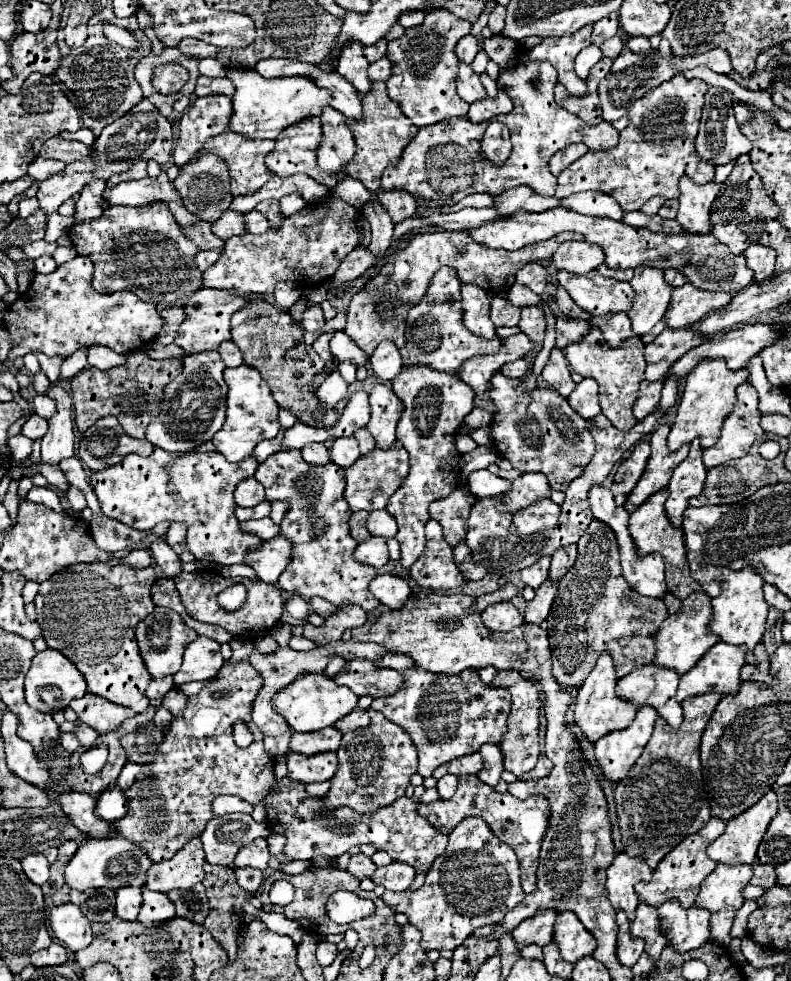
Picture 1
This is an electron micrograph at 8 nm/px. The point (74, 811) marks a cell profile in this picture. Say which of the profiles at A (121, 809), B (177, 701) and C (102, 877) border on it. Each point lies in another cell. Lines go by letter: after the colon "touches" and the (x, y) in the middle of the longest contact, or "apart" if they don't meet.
A: touches (98, 815)
B: apart
C: touches (101, 838)

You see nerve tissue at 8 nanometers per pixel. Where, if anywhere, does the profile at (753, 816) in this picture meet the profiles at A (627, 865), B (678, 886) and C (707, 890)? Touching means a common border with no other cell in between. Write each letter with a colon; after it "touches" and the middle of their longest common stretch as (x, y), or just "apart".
A: apart
B: touches (712, 841)
C: touches (735, 863)

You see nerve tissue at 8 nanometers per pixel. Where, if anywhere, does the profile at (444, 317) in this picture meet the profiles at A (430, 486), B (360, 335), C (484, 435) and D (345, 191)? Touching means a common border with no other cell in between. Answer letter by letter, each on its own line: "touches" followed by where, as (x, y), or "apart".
A: touches (432, 368)
B: touches (421, 300)
C: apart
D: apart

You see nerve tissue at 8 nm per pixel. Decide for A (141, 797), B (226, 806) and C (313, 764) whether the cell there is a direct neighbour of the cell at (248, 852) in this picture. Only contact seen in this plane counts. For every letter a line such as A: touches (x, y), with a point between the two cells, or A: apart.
A: apart
B: apart
C: apart

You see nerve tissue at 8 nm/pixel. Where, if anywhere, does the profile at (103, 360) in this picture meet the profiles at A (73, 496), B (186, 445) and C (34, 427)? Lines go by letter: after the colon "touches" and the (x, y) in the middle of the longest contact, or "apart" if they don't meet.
A: apart
B: apart
C: apart

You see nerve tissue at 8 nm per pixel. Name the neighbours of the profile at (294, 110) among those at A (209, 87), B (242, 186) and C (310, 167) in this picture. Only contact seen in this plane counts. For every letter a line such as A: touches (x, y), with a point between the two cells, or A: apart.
A: touches (233, 85)
B: touches (250, 137)
C: touches (296, 123)

